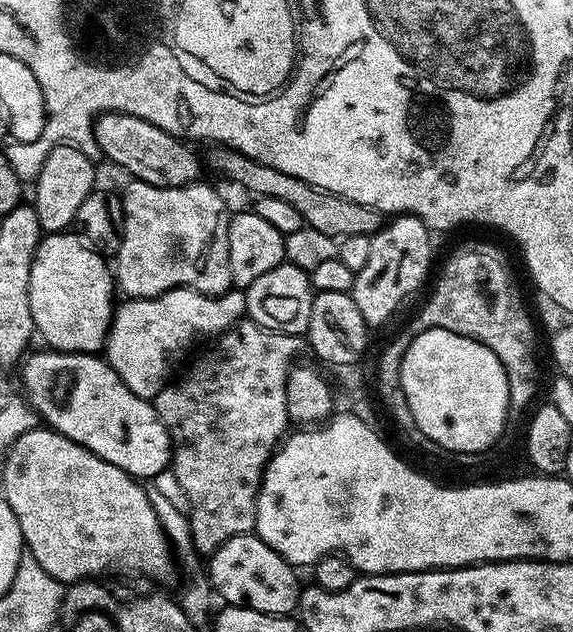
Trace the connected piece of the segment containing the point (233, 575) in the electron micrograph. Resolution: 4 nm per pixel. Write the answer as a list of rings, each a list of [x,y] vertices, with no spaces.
[[[255,534],[235,536],[222,542],[222,546],[218,546],[218,550],[214,550],[207,557],[206,571],[213,593],[219,599],[221,596],[225,605],[233,604],[275,616],[292,616],[297,611],[302,591],[302,583],[300,584],[299,578],[296,577],[297,569],[289,564],[286,558],[282,558],[282,554],[275,552],[266,541]]]

